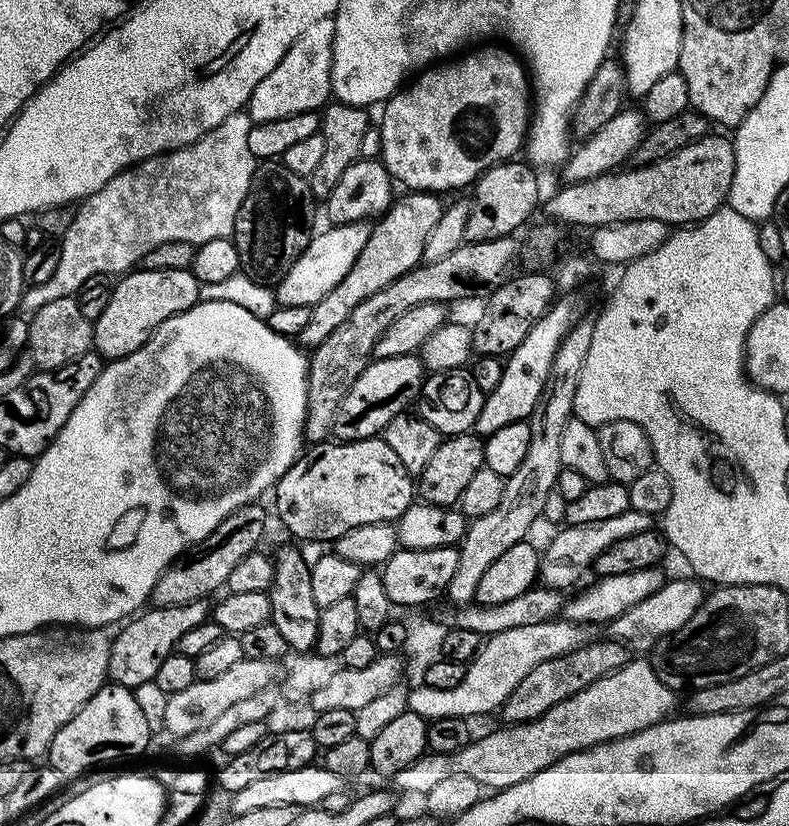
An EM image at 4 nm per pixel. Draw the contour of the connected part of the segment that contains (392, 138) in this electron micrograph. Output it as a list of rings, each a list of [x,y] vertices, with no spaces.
[[[507,47],[504,48],[476,48],[473,52],[465,51],[459,58],[452,58],[447,62],[440,62],[435,66],[429,66],[423,69],[411,83],[401,87],[394,95],[388,97],[383,105],[383,108],[385,107],[384,117],[378,121],[378,127],[382,134],[382,150],[380,151],[380,155],[384,167],[387,168],[388,173],[390,173],[397,185],[405,184],[403,186],[405,189],[414,192],[434,192],[437,194],[452,192],[455,188],[465,187],[464,189],[467,189],[476,183],[477,178],[487,168],[500,164],[503,160],[513,159],[519,153],[516,152],[519,148],[521,151],[522,145],[526,140],[526,133],[530,128],[530,76],[526,71],[525,65],[522,63],[521,57],[515,51],[509,50]]]

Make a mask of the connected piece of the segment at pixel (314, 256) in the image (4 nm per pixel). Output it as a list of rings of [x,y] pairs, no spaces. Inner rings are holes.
[[[364,222],[328,226],[325,232],[317,231],[308,243],[307,250],[290,266],[286,278],[275,285],[277,305],[311,308],[319,300],[326,298],[326,294],[330,294],[330,290],[334,290],[334,286],[338,286],[342,278],[346,278],[346,270],[354,266],[354,258],[362,254],[362,246],[366,246],[369,231],[369,225]]]

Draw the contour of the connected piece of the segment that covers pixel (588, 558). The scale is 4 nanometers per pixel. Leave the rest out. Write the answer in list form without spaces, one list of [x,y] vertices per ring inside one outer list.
[[[628,508],[614,518],[605,518],[602,522],[561,527],[549,548],[540,553],[539,579],[545,588],[567,590],[571,584],[579,582],[580,575],[584,571],[587,573],[591,569],[598,554],[602,554],[602,550],[614,546],[614,542],[622,542],[622,538],[630,538],[630,534],[642,534],[642,530],[653,530],[653,528],[654,518],[633,508]]]

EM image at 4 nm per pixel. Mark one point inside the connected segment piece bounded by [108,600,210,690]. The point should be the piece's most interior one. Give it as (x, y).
(136, 652)

